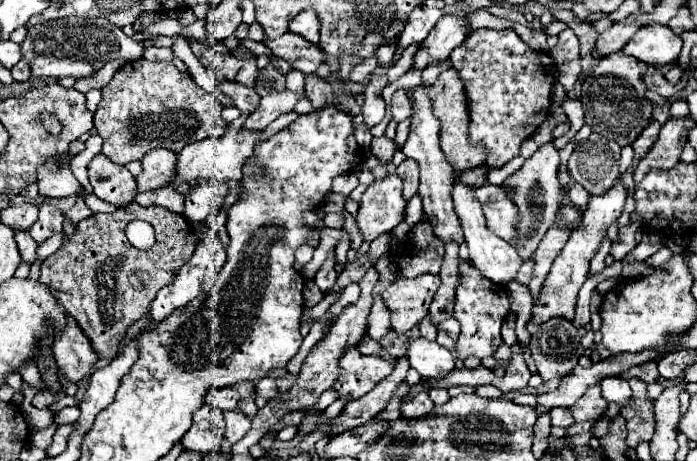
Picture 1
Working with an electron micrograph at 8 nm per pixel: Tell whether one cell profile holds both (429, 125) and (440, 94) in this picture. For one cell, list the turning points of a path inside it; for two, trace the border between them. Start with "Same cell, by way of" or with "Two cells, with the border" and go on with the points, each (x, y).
Two cells, with the border (428, 87), (427, 92), (430, 95), (434, 115), (440, 122), (439, 144), (447, 162), (453, 167), (455, 172)

